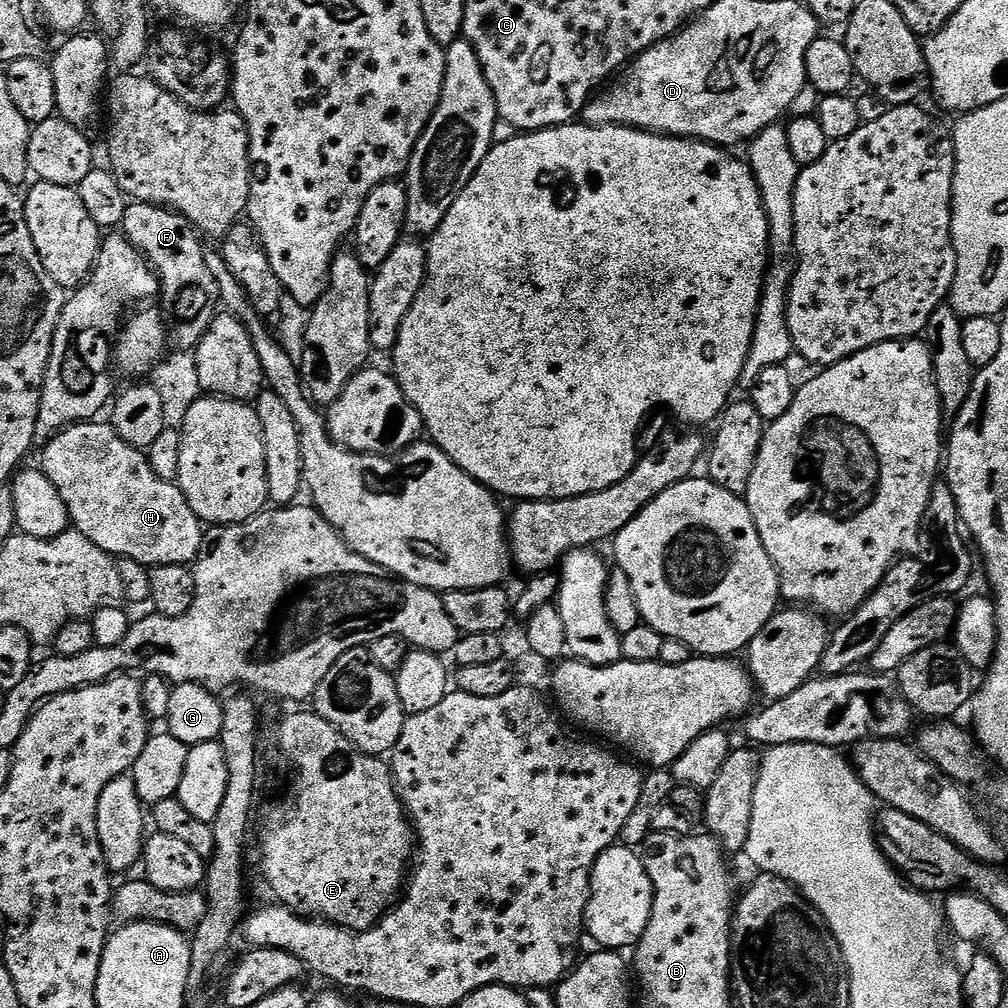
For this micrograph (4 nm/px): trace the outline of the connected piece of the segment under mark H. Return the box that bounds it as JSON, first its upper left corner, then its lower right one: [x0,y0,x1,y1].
[42,423,205,566]

